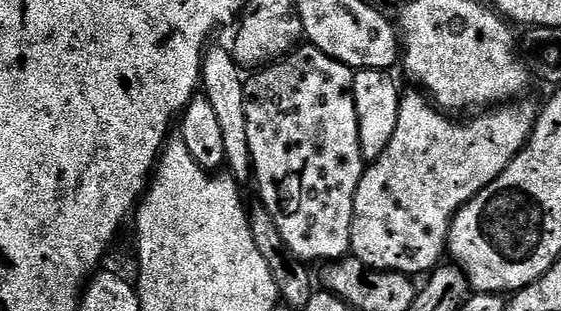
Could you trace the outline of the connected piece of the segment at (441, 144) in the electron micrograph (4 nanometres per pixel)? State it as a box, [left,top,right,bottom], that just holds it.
[349,90,539,278]

